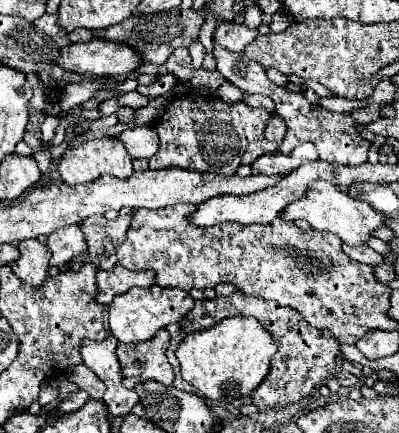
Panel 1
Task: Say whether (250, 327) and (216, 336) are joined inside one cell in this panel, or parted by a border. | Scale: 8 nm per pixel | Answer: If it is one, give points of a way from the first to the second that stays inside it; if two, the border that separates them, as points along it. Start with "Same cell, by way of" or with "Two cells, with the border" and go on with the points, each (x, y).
Same cell, by way of (235, 333)

